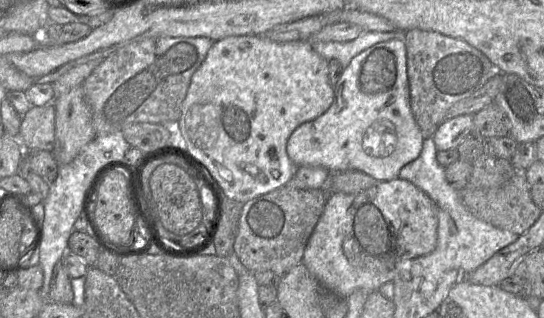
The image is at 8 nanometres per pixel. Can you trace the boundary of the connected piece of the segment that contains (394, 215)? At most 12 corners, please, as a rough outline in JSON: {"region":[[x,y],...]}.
{"region":[[413,183],[331,193],[302,262],[347,298],[409,279],[438,207]]}

